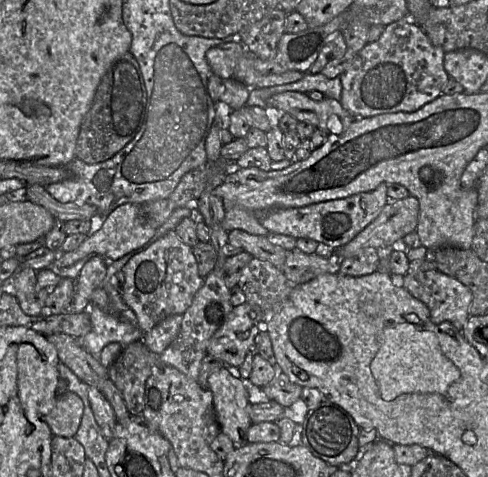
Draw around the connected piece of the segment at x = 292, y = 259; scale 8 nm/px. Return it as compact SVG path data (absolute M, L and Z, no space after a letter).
M295 248L288 252L282 272L293 285L304 284L322 274L338 273L341 260L335 253L327 257Z

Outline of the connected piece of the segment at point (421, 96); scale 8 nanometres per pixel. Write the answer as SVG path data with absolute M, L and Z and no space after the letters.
M407 15L406 18L386 25L379 39L368 42L358 52L354 62L340 75L342 107L354 117L371 117L385 113L414 112L442 95L442 88L449 79L443 67L444 51L434 46L420 26Z

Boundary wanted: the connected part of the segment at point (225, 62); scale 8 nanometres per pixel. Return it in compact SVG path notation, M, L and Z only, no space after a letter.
M231 41L209 49L206 58L212 72L226 80L234 76L237 63L245 52L241 41Z

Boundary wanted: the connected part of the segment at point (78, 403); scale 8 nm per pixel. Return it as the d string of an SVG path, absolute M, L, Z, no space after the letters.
M65 391L58 394L47 415L52 434L65 438L74 437L80 427L83 412L83 401L75 393Z

